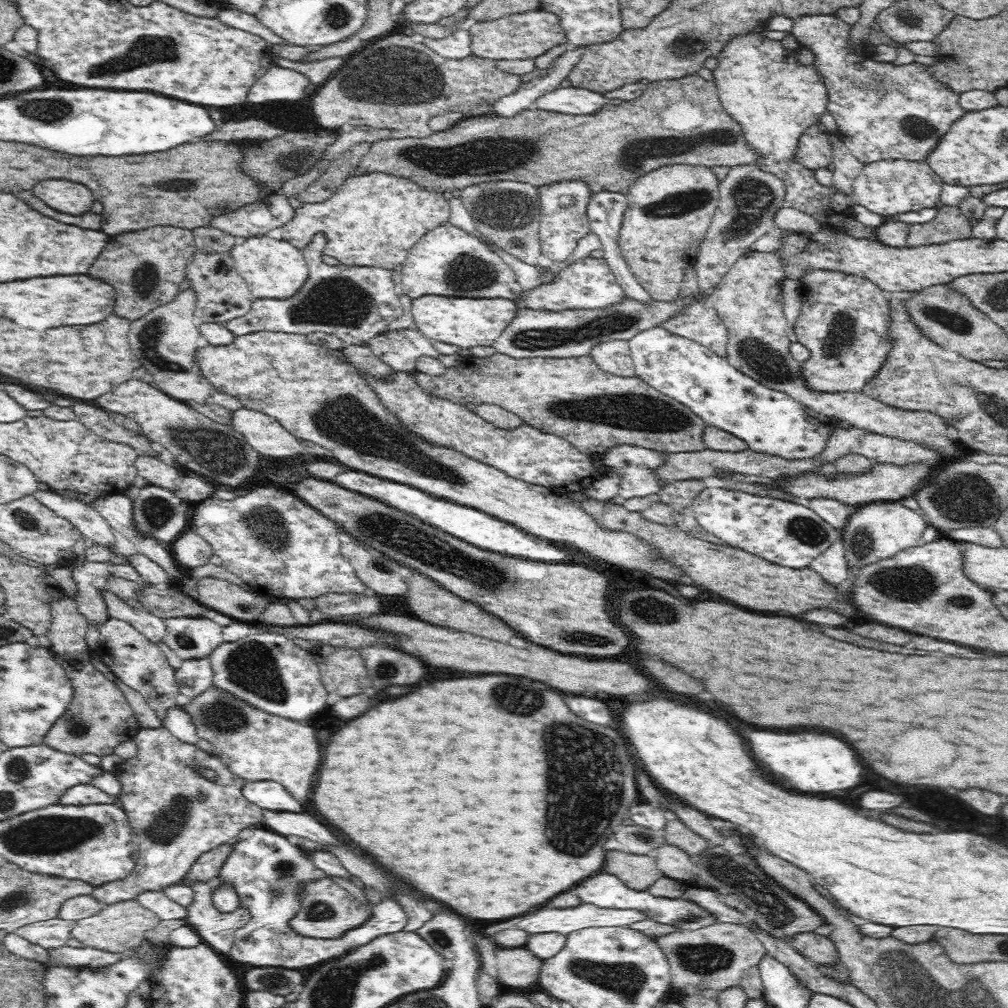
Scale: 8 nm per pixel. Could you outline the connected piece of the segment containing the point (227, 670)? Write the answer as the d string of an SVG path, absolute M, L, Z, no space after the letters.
M254 631L237 642L224 642L210 655L213 687L290 720L308 720L325 714L332 700L321 682L320 667L311 652L296 646L290 637L276 632Z

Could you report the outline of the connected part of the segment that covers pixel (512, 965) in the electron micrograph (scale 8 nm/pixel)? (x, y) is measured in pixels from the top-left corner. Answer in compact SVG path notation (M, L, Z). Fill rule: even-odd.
M512 947L506 950L498 950L495 956L497 968L497 982L500 980L501 986L512 986L512 988L528 988L530 984L538 984L543 960L540 960L528 947Z

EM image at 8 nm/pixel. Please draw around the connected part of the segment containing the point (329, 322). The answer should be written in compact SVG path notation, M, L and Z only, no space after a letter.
M318 232L301 250L309 274L304 286L292 298L254 298L252 310L244 316L224 322L224 328L236 337L258 332L307 335L322 331L334 334L344 344L358 346L390 331L388 325L403 314L397 299L399 292L392 280L393 272L376 266L328 266L322 261L326 243L325 234Z

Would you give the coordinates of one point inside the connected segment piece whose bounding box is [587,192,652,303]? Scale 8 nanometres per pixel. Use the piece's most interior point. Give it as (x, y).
(606, 210)

